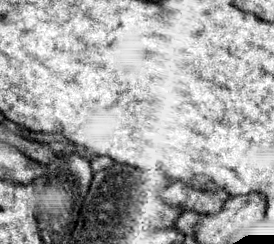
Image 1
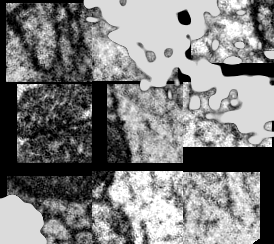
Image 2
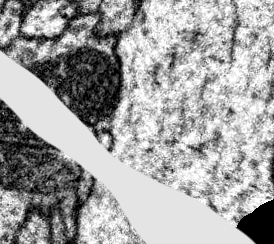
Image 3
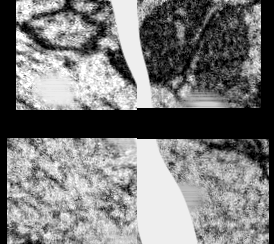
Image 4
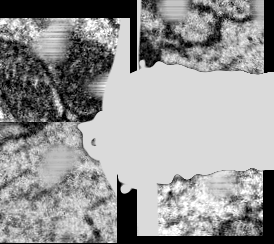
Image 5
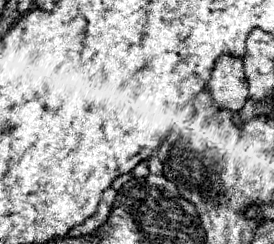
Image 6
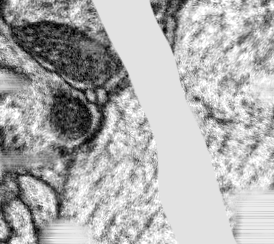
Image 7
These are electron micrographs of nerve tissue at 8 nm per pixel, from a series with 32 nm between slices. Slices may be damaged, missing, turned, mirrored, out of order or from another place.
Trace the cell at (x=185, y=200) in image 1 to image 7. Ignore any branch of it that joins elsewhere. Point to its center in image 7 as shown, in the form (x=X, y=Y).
(x=43, y=201)

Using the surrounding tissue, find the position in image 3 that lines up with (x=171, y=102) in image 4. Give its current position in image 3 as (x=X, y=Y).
(x=120, y=136)

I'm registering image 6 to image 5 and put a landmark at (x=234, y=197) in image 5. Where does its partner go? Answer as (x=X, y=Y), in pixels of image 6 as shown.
(x=79, y=7)

